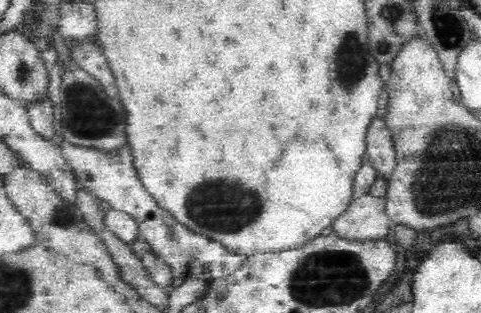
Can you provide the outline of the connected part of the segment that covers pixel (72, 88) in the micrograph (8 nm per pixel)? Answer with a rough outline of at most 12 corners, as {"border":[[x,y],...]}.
{"border":[[67,66],[63,139],[113,151],[128,144],[125,108],[85,70]]}

